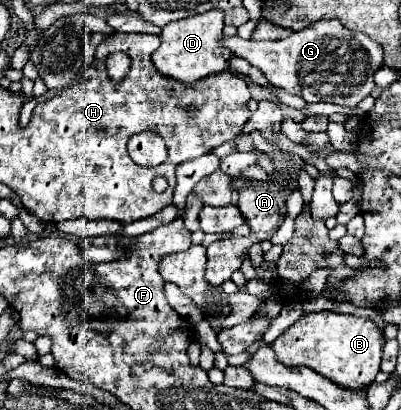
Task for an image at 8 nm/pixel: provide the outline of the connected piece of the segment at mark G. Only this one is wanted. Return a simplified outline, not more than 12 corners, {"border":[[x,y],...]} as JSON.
{"border":[[336,19],[280,41],[226,37],[308,103],[358,105],[382,49]]}

